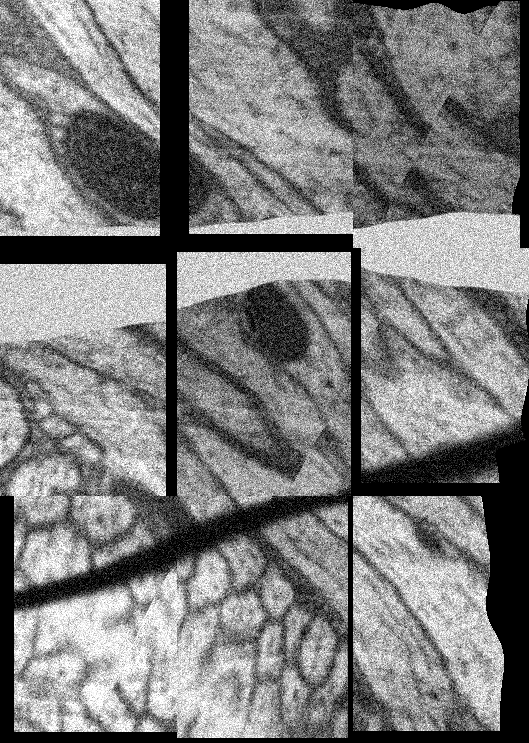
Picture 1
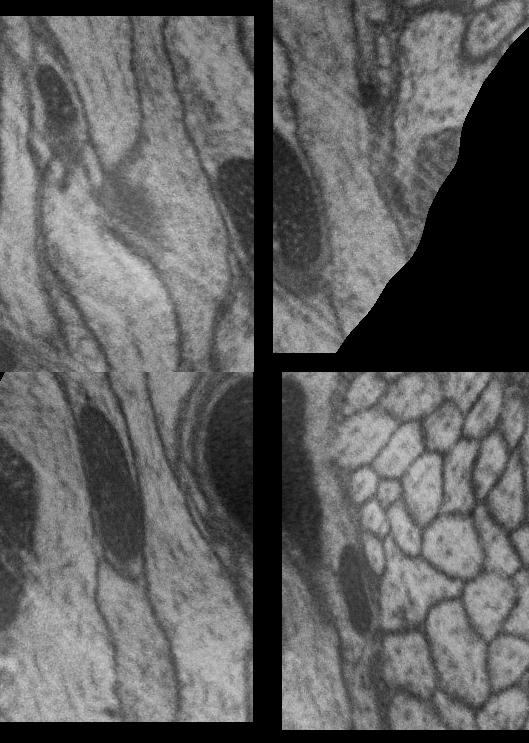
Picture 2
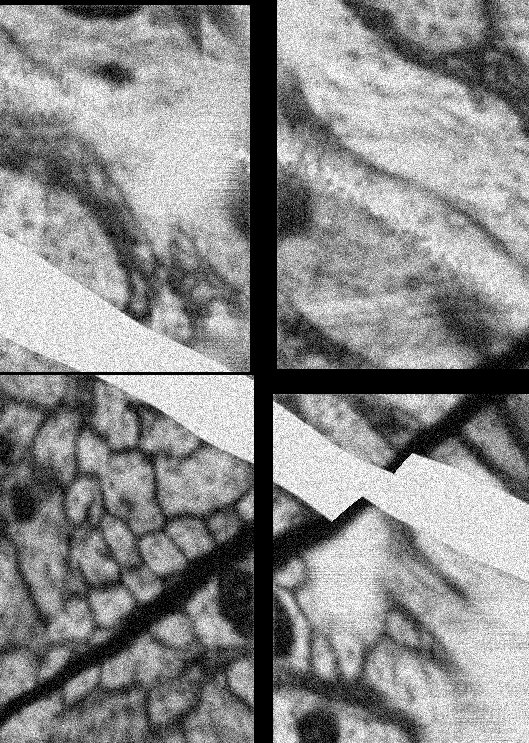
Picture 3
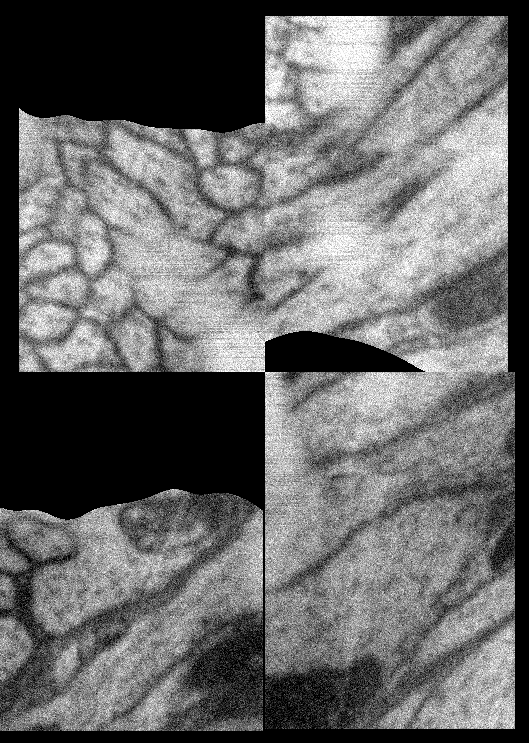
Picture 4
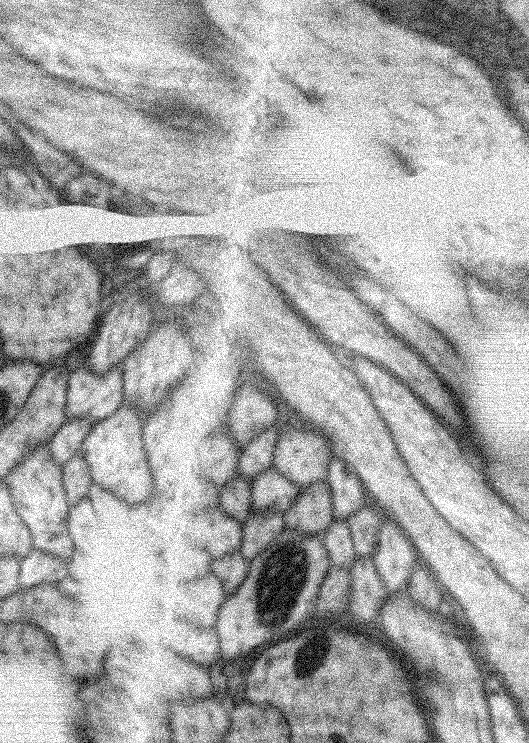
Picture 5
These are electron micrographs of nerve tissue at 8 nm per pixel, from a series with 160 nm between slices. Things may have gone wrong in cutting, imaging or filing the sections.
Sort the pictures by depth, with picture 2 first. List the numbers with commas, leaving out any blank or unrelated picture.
2, 4, 1, 5, 3

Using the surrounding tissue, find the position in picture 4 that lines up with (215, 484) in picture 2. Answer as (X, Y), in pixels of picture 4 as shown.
(369, 145)

